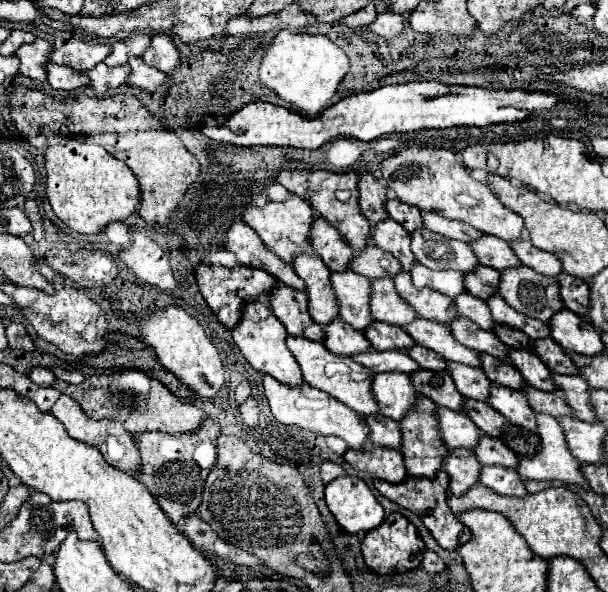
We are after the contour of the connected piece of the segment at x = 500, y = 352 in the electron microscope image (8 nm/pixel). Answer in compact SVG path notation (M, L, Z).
M458 318L448 326L460 344L464 344L476 352L482 352L482 354L492 354L500 362L510 362L510 358L508 358L510 348L504 342L500 342L500 338L494 332L480 330L480 326L476 326L468 318Z

